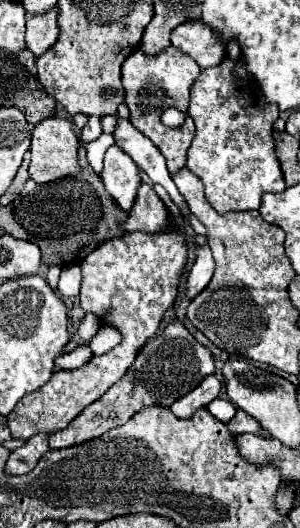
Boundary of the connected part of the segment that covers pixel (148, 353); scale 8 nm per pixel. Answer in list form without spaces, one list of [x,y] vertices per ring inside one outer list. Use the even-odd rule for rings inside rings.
[[[173,320],[159,334],[159,338],[151,338],[139,350],[131,370],[117,384],[113,384],[99,400],[89,404],[89,408],[85,408],[85,412],[81,412],[81,416],[77,416],[65,430],[49,436],[49,448],[61,450],[95,440],[97,436],[103,436],[111,428],[125,424],[145,406],[169,408],[175,400],[179,400],[195,386],[199,386],[205,376],[213,374],[213,370],[215,370],[213,354],[205,346],[201,346],[179,320]]]

